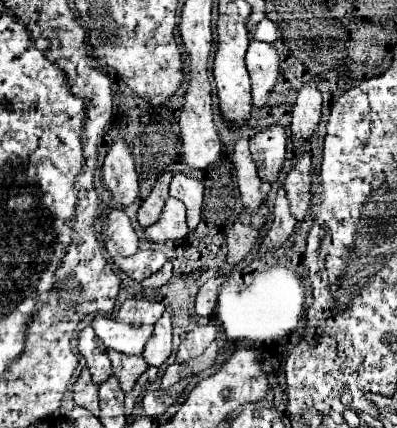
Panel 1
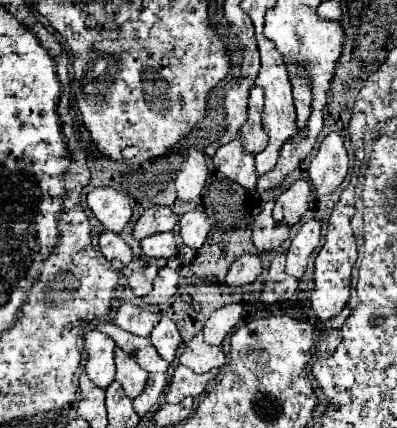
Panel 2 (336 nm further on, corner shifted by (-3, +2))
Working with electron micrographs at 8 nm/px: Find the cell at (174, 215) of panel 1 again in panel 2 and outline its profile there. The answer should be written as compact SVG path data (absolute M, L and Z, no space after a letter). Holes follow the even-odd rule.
M158 233L142 239L142 253L146 257L156 257L156 259L168 259L176 255L176 241L174 233Z

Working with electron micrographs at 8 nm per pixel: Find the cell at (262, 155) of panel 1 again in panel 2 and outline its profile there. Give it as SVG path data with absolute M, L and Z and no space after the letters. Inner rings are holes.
M298 179L290 189L286 189L278 199L276 199L276 207L274 207L274 219L278 223L286 223L286 225L296 225L302 215L306 213L308 205L312 201L312 187L308 181Z

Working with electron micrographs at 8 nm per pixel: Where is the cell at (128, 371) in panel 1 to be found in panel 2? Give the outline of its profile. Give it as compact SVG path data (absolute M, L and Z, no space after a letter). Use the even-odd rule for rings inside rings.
M116 347L116 381L124 387L124 393L134 399L142 393L148 373L120 347Z

